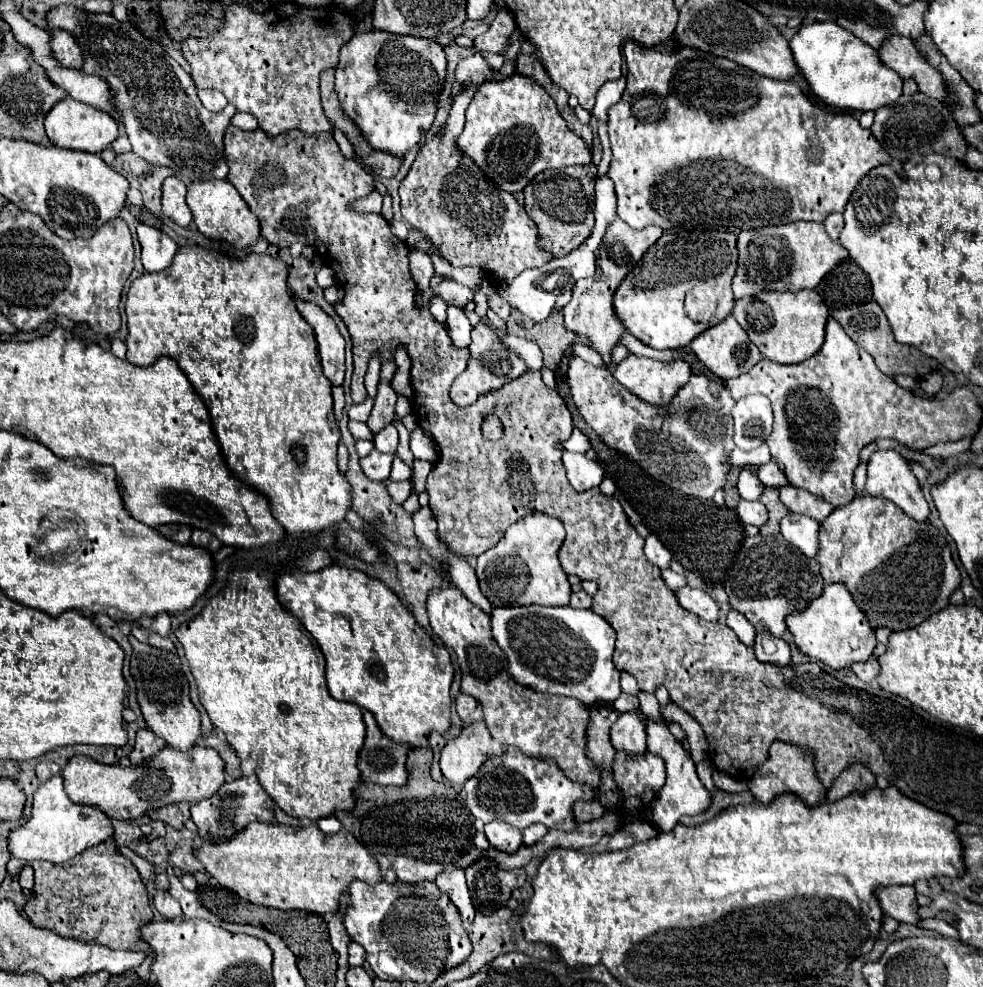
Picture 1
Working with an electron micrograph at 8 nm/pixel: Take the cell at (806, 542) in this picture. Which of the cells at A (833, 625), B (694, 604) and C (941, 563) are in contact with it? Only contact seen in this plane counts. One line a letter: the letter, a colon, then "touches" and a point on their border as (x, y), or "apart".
A: apart
B: apart
C: touches (818, 539)

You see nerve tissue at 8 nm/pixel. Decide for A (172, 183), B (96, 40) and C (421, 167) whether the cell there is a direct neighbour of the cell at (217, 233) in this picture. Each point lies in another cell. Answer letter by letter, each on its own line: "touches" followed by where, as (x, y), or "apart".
A: touches (188, 205)
B: touches (209, 179)
C: apart

